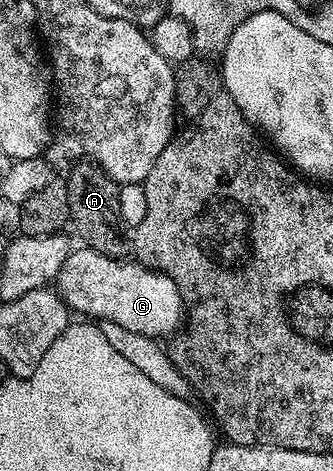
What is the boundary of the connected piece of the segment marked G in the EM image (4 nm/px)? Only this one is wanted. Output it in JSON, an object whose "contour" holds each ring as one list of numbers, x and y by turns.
{"contour":[[80,245,77,248,77,251,76,248,69,250,60,274,54,280,55,290,69,312,76,314,77,311,80,314,77,316,89,320,122,325,122,329,139,335,172,337,181,330,185,318,184,302,170,277,161,271,151,271,139,261,127,263,127,258,103,255,93,247]]}

